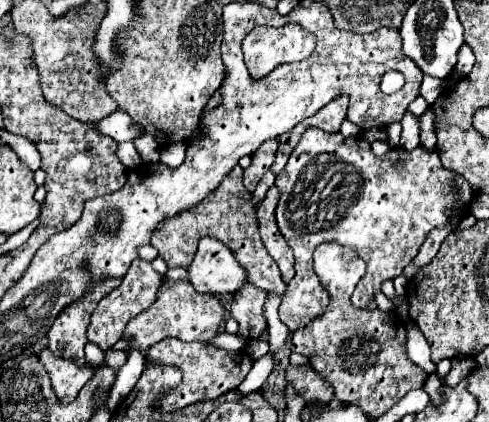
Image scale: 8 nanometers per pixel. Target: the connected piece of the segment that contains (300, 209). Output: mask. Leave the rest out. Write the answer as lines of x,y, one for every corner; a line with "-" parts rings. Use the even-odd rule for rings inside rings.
321,129
305,131
297,149
293,149
285,169
277,175
275,187
281,193
275,209
277,227
295,253
295,277
287,285
279,307
279,317
289,327
289,331
305,327
309,321
319,317
329,305
329,295
321,287
313,271
311,259
319,243
337,241
341,245
351,247
361,259
365,259
367,273
357,283
351,301
355,307
367,307
367,303
373,299
373,293
381,289
381,283
385,279
395,279
403,273
405,265
417,255
425,235
435,227
447,225
449,215
455,213
459,207
469,207
473,199
473,189
469,187
469,183
461,175
445,169
435,151
427,151
423,147
417,147
415,151
405,151
403,147
395,147
385,155
377,157
373,155
371,145
365,139
343,137
341,133
329,135

